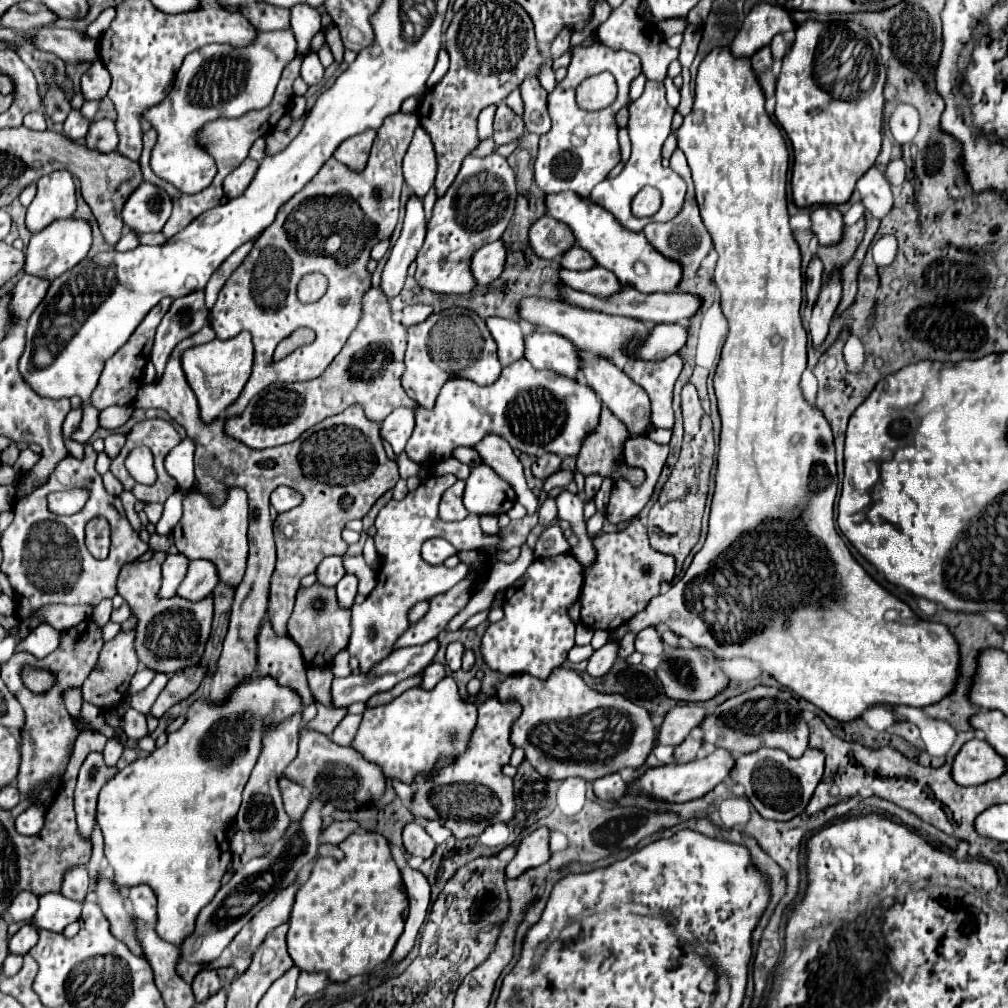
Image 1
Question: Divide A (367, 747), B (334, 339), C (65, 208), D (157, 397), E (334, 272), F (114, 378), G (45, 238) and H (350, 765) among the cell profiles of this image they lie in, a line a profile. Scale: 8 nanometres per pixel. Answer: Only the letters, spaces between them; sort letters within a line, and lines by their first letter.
A
B E
C
D
F
G
H

